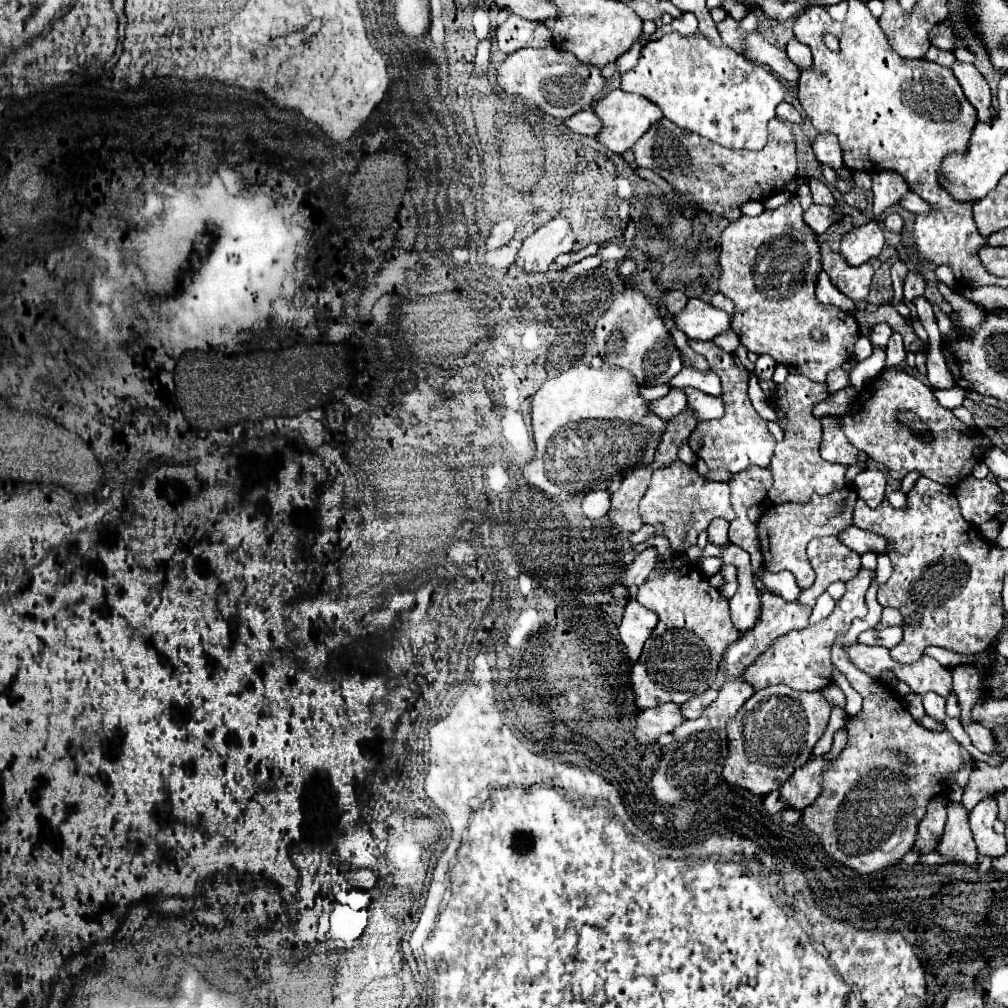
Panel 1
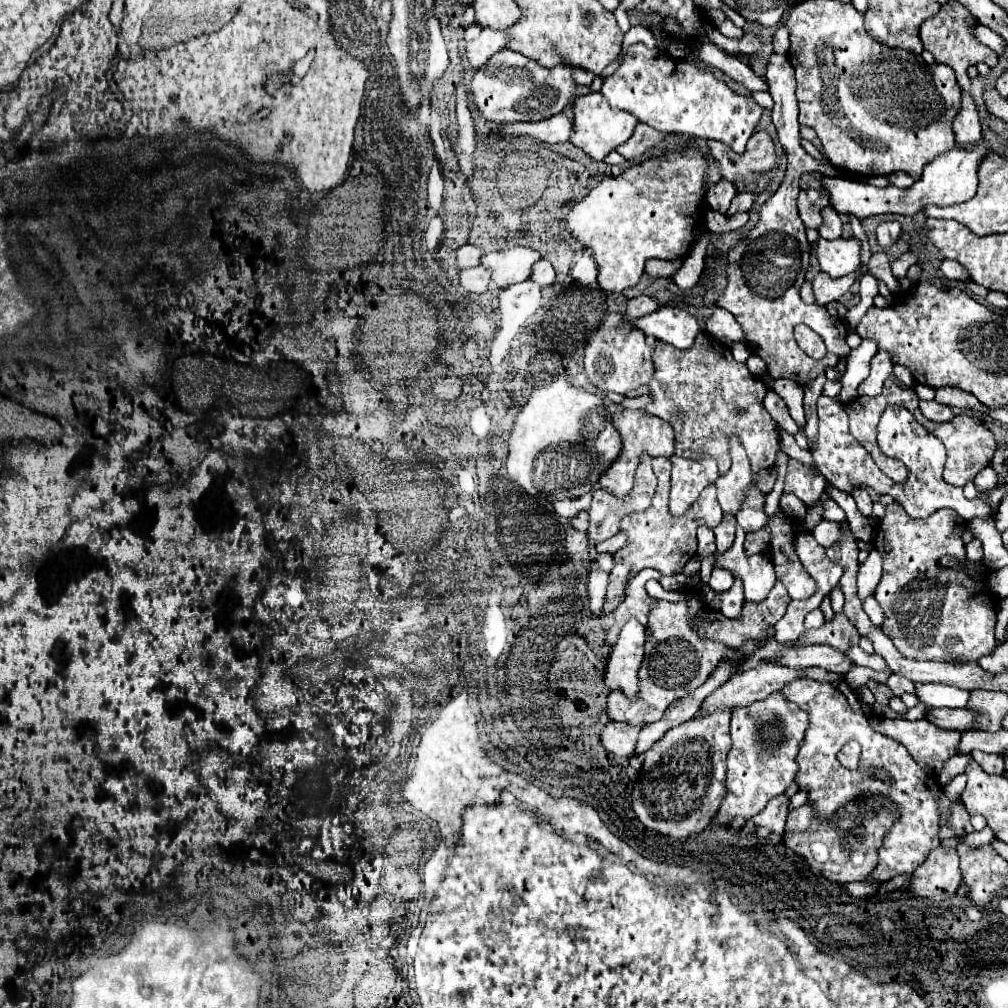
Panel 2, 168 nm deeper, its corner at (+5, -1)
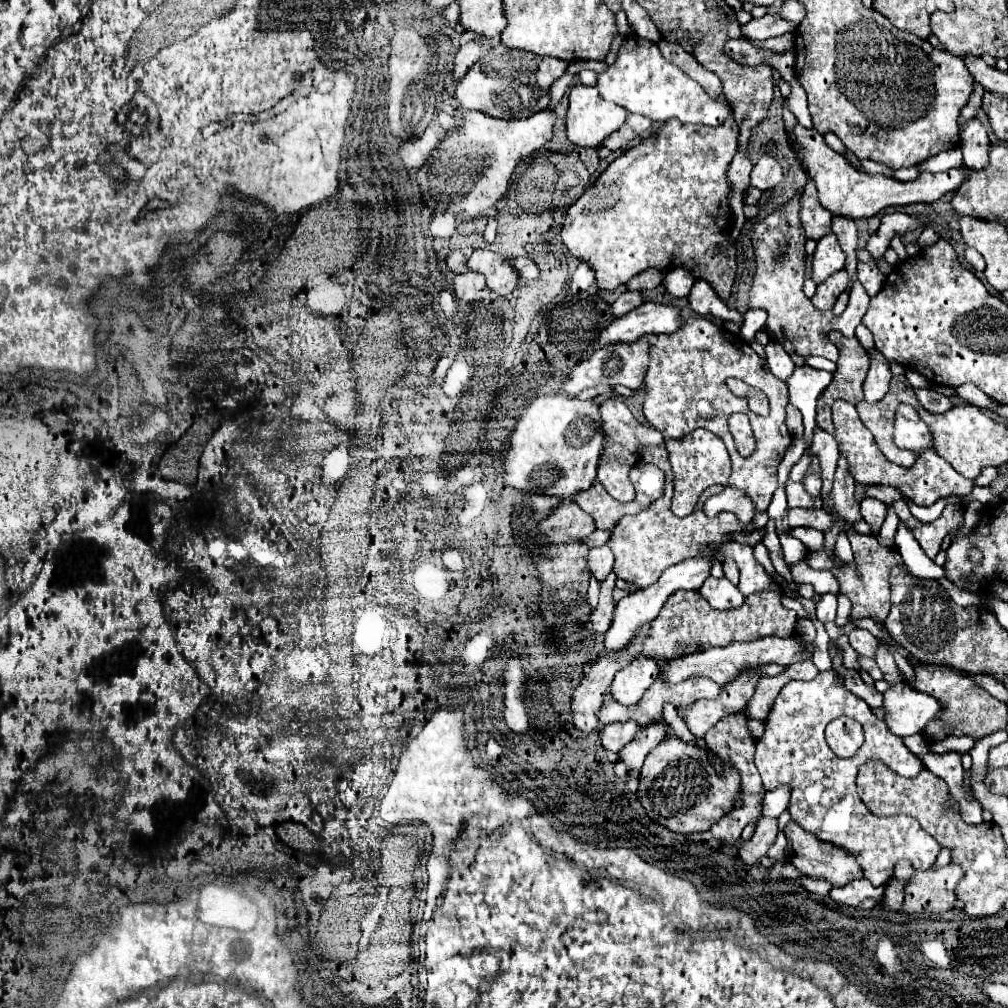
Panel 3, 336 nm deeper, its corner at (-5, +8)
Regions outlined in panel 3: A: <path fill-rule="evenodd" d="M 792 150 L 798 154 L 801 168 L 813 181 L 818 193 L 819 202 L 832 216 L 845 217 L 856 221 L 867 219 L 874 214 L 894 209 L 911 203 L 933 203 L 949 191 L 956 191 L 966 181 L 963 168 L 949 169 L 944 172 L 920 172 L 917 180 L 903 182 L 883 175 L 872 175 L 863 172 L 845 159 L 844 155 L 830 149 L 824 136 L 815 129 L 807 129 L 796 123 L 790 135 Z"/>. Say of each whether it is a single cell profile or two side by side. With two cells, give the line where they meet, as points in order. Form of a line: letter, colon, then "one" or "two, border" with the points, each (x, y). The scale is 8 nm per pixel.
A: one

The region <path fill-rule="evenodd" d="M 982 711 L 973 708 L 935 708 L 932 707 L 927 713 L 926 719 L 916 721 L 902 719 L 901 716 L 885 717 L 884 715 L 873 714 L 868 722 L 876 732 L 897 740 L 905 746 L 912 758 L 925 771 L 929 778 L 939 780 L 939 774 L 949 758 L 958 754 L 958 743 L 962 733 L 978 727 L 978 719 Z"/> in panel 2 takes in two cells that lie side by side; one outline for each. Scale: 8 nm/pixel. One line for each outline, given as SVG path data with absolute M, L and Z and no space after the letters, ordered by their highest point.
M935 708L927 713L927 720L933 722L939 728L967 732L978 727L978 719L982 711L973 708Z
M873 714L868 722L876 732L880 732L892 740L897 740L905 746L921 770L935 781L939 780L939 774L941 774L947 760L958 754L958 743L962 738L962 732L939 728L927 719L911 721L902 719L901 716L885 717L884 715Z

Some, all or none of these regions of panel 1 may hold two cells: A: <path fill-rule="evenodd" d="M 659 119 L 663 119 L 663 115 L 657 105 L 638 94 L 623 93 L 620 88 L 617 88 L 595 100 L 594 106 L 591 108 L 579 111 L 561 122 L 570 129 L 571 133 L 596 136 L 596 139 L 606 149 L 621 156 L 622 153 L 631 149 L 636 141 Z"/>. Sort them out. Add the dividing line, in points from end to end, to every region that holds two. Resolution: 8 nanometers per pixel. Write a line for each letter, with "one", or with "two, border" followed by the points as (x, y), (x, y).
A: two, border (591, 107), (599, 122), (598, 132), (594, 135)

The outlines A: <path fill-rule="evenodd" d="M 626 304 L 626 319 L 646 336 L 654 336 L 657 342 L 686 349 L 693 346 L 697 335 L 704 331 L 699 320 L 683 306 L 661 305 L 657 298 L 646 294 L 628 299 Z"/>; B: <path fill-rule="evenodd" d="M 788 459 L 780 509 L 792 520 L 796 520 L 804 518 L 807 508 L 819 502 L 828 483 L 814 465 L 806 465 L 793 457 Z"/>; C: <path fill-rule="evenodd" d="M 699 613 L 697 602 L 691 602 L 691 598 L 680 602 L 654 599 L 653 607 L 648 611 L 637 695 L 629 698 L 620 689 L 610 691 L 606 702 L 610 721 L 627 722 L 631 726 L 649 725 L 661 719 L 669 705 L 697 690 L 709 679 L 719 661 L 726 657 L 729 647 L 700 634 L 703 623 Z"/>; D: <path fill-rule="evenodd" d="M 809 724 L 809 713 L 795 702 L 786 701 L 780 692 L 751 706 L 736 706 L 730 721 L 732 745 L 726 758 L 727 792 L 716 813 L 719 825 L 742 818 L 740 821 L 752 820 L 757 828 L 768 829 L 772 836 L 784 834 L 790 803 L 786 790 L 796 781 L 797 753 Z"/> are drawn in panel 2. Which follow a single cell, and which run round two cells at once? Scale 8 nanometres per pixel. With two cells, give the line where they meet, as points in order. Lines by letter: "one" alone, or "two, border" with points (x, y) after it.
A: two, border (661, 305), (659, 309), (631, 321)
B: two, border (784, 493), (793, 494), (808, 506)
C: one
D: two, border (785, 793), (783, 792), (773, 797), (750, 819)

